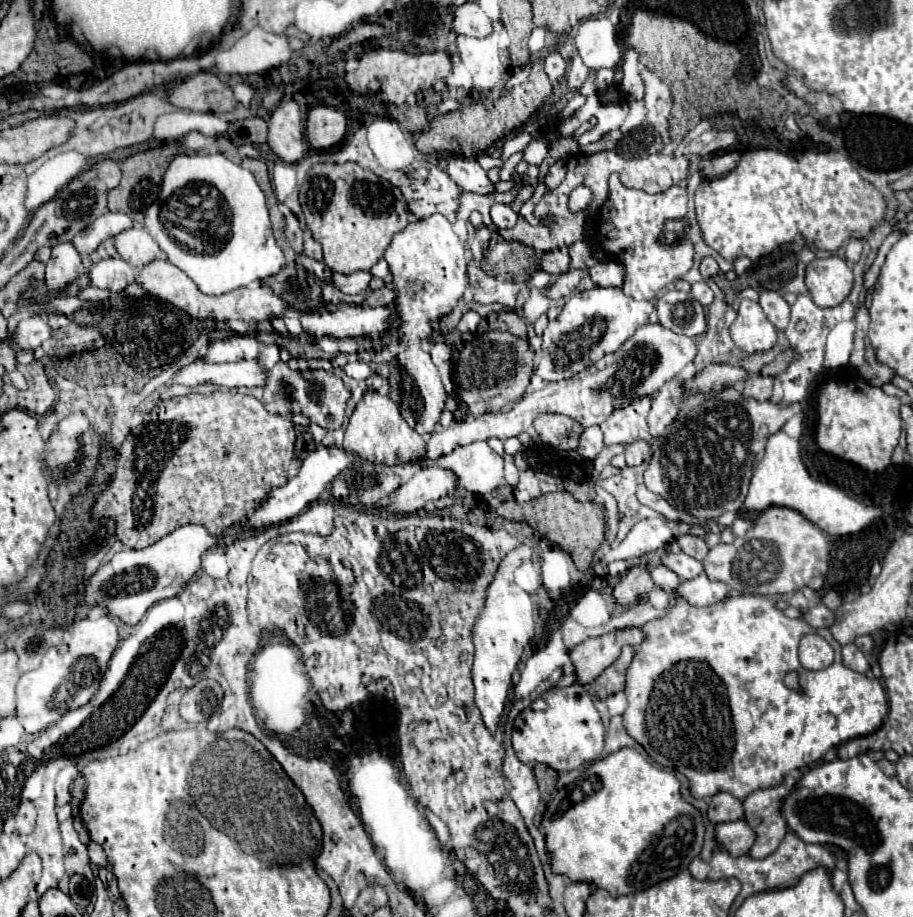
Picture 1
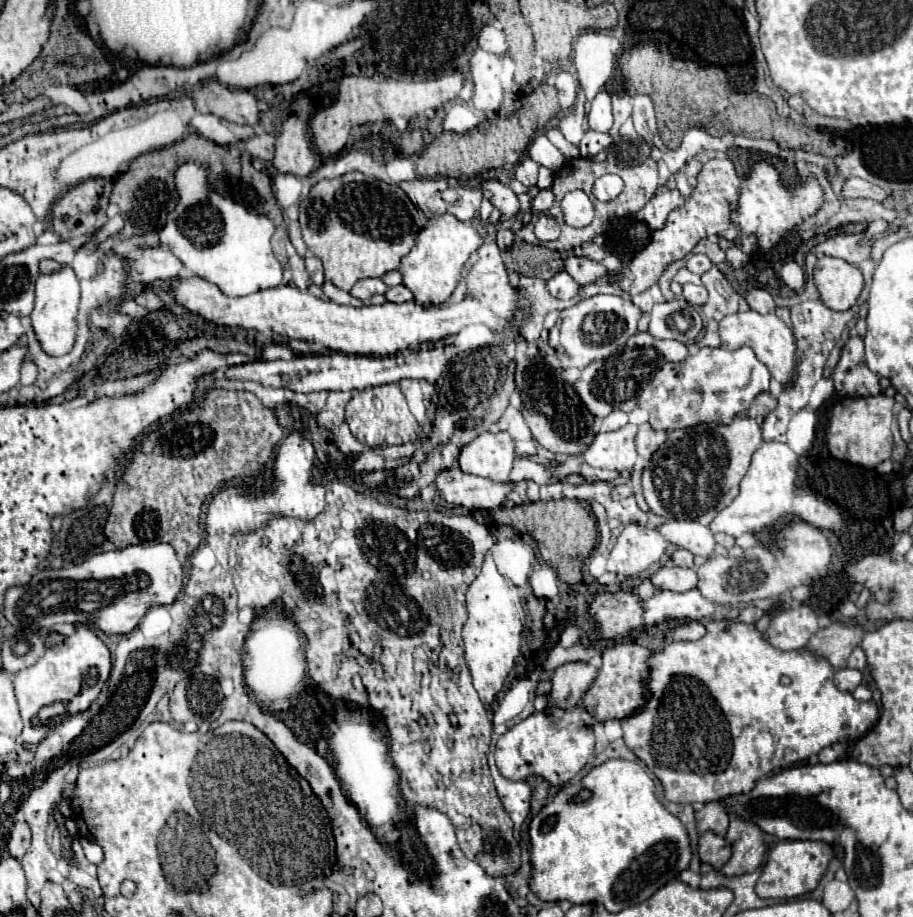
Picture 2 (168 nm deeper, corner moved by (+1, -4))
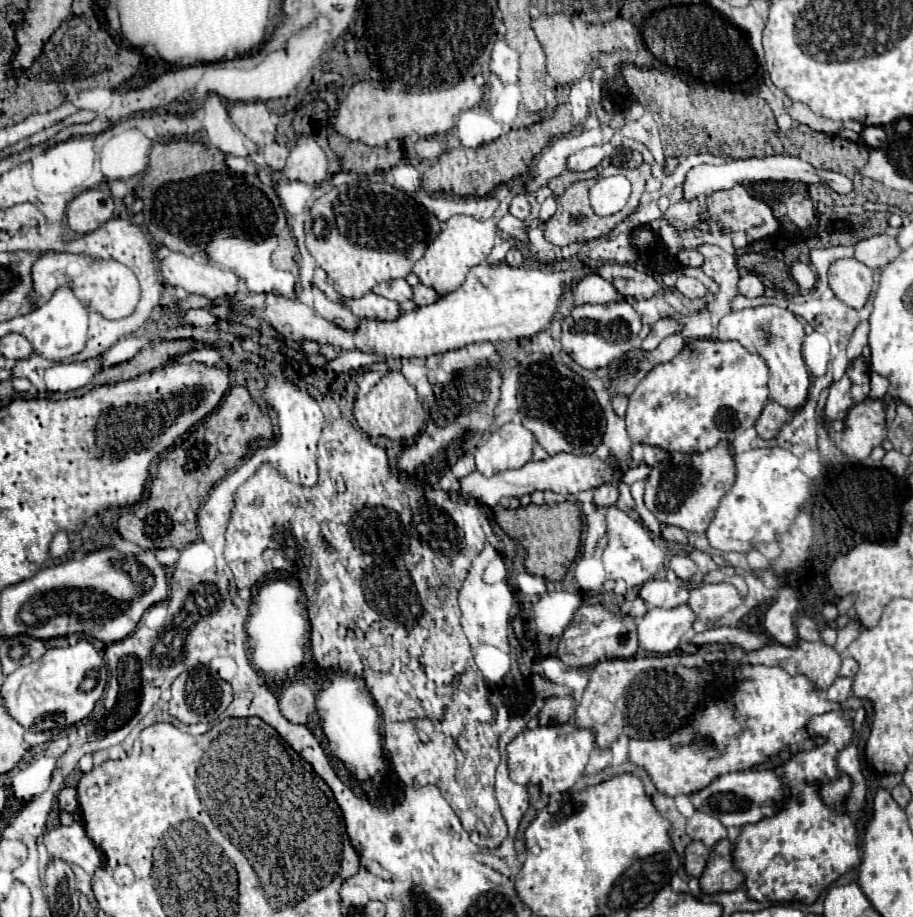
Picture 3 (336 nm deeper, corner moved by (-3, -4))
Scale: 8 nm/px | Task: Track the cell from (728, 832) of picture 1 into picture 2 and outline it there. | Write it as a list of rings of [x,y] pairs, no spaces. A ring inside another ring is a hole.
[[[709,831],[699,837],[697,851],[699,851],[701,863],[711,865],[713,869],[719,869],[731,857],[731,849],[729,849],[729,843],[725,841],[725,837],[717,837],[715,833],[709,833]]]

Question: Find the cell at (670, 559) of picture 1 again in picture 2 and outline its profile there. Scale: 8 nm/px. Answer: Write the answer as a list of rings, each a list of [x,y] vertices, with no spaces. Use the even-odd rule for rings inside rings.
[[[661,567],[653,577],[651,583],[663,591],[673,591],[673,593],[685,593],[697,585],[697,573],[693,569],[683,569],[683,567]]]

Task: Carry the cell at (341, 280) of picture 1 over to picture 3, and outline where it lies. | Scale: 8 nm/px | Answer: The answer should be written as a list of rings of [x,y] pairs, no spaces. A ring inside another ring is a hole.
[[[405,279],[381,281],[381,285],[373,287],[373,293],[381,295],[381,297],[387,297],[387,299],[393,299],[393,301],[399,301],[399,303],[411,299],[411,295],[413,295],[413,291],[411,291],[411,287],[407,285]]]

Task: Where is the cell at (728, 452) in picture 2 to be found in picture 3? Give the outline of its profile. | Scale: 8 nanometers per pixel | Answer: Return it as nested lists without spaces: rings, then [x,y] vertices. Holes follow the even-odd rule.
[[[719,441],[705,453],[671,453],[667,461],[651,469],[645,487],[645,505],[663,523],[703,533],[713,521],[721,497],[733,487],[733,481],[735,453],[729,441]]]

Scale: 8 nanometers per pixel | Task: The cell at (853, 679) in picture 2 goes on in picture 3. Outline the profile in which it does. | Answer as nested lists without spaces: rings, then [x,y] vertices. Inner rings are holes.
[[[839,677],[839,679],[827,689],[827,699],[843,703],[851,693],[853,693],[853,681],[851,681],[849,677]]]

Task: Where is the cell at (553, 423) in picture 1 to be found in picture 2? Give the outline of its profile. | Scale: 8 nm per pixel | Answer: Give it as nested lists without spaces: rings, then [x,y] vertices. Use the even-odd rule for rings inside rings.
[[[523,339],[517,341],[517,357],[515,357],[515,383],[521,389],[523,399],[523,419],[527,421],[535,441],[557,455],[579,455],[583,453],[595,439],[593,415],[583,405],[573,385],[567,383],[557,369],[545,363],[539,355],[535,343],[527,343]]]

